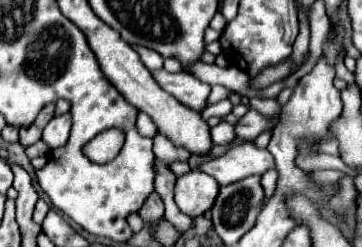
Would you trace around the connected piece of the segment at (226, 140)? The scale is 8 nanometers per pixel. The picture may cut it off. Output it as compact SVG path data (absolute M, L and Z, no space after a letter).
M220 122L216 124L214 128L210 128L210 134L212 134L212 142L214 144L226 144L230 146L234 142L234 126L228 124L228 122Z

